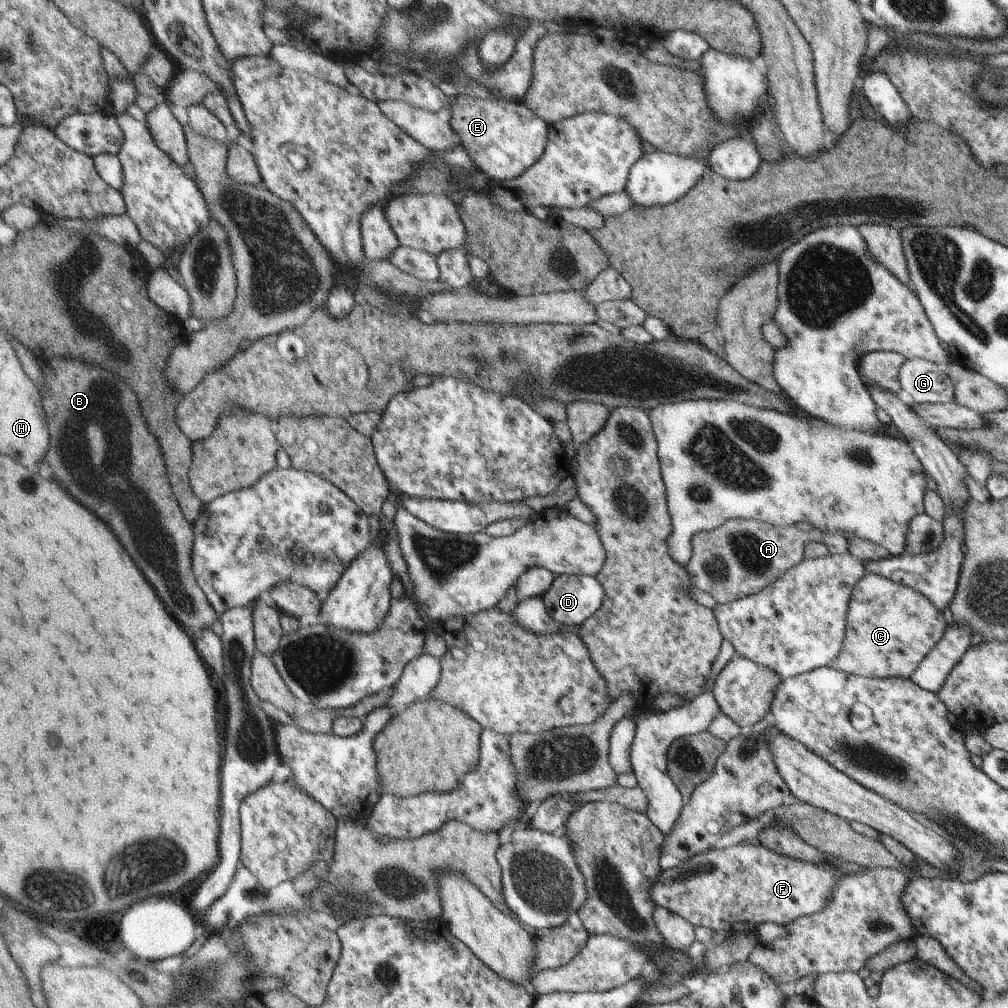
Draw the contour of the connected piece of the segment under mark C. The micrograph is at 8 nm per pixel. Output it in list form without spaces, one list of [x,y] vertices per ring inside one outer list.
[[[868,571],[853,592],[845,645],[828,667],[865,678],[912,678],[946,628],[946,618],[926,595]]]

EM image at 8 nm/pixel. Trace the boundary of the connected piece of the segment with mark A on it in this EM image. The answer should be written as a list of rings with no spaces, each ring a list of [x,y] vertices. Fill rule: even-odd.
[[[730,519],[730,522],[724,522],[718,529],[698,533],[693,538],[693,555],[687,563],[686,572],[694,587],[708,592],[719,604],[728,604],[728,602],[759,594],[782,574],[789,573],[794,566],[805,560],[805,550],[810,542],[822,542],[831,554],[846,556],[849,554],[847,539],[848,537],[840,532],[818,533],[814,529],[810,532],[803,532],[795,525],[773,526],[752,519]]]

